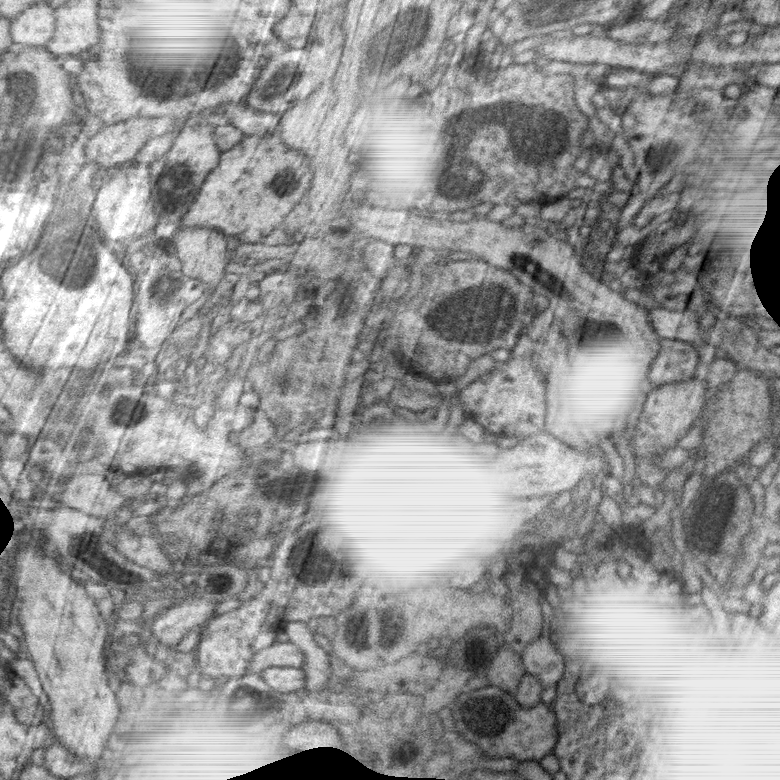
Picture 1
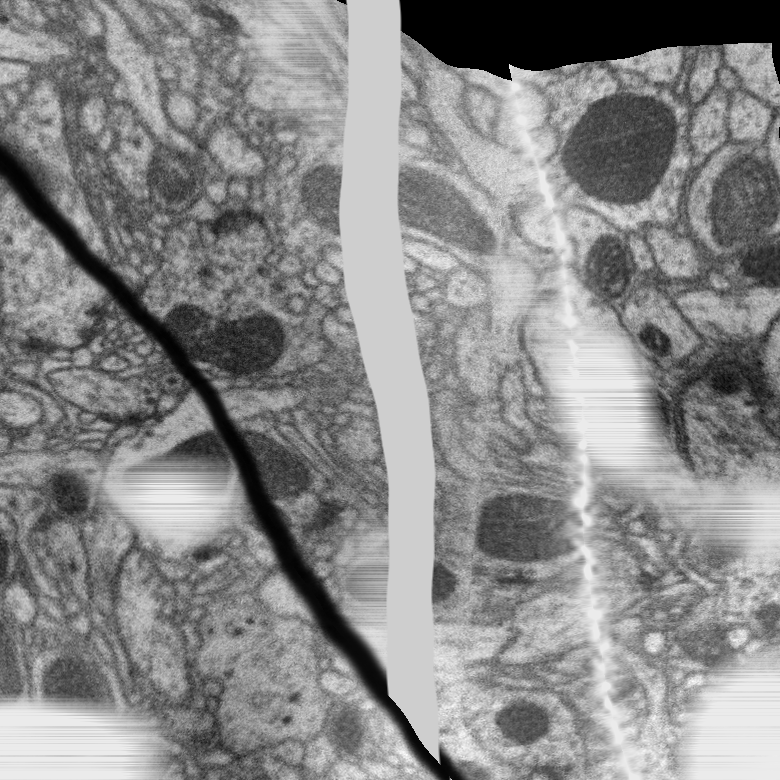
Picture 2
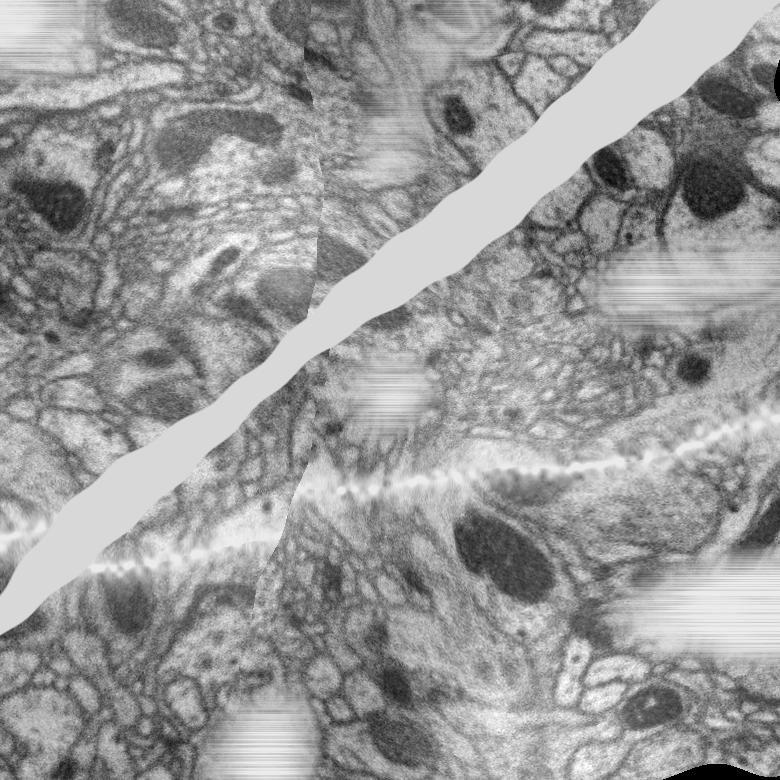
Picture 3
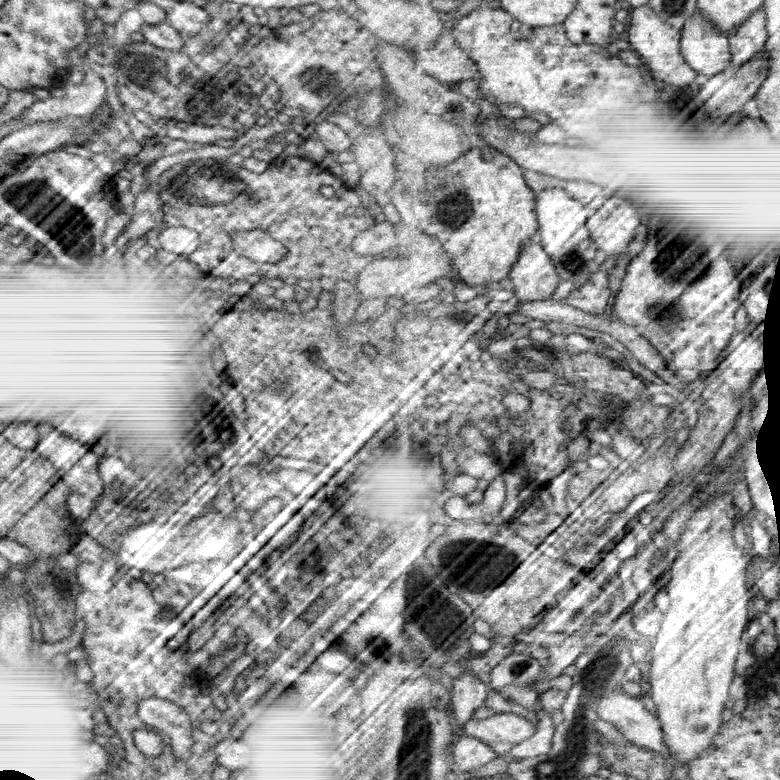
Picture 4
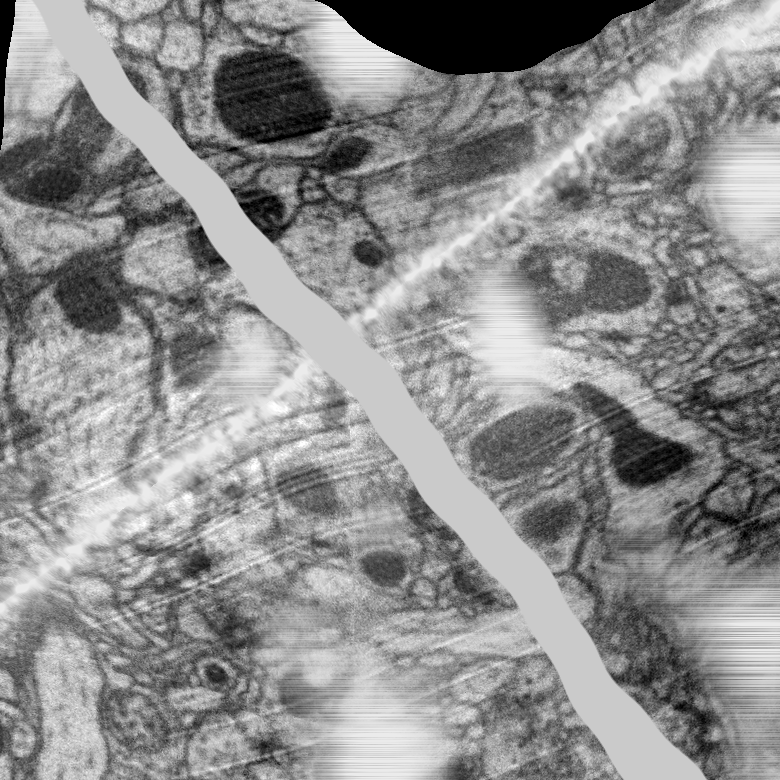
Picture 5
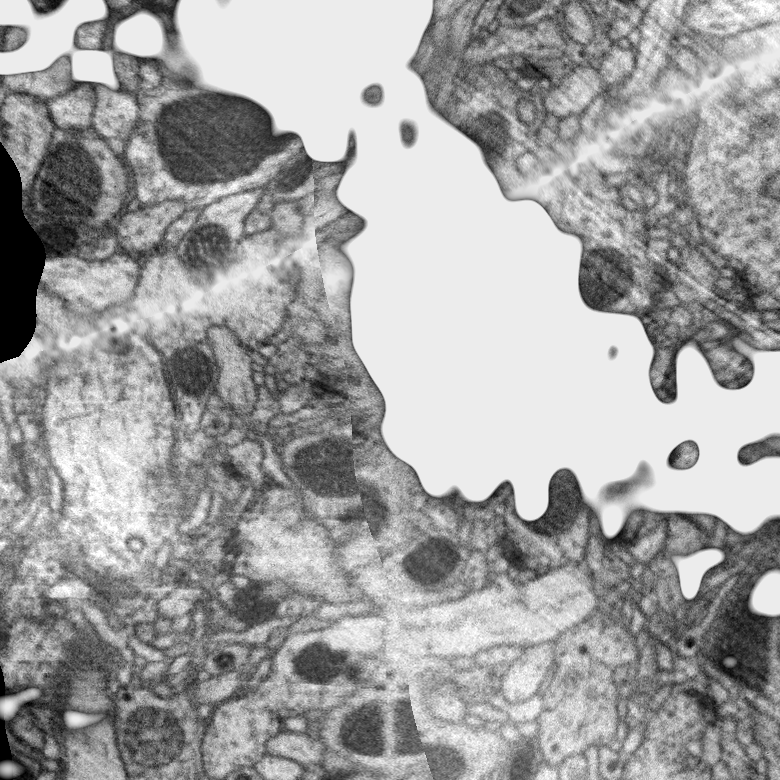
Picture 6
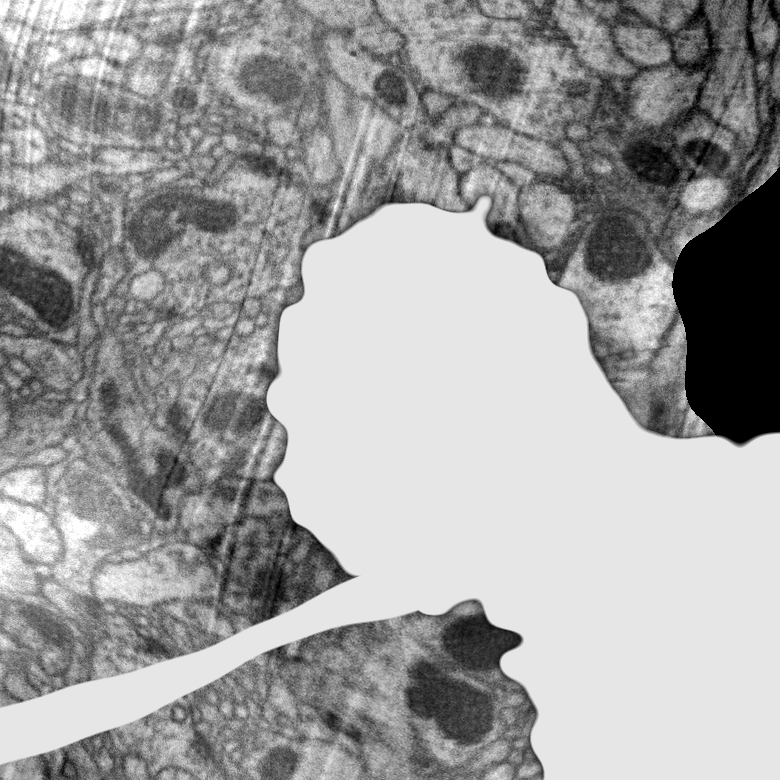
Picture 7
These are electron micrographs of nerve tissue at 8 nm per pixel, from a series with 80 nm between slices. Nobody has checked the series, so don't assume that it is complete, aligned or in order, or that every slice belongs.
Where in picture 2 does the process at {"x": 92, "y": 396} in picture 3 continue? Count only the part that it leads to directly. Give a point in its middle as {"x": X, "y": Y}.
{"x": 106, "y": 539}

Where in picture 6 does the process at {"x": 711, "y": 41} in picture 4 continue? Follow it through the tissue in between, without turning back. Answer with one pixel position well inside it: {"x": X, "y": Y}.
{"x": 69, "y": 111}

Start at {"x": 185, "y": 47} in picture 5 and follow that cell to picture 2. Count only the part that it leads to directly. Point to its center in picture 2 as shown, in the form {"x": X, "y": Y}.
{"x": 710, "y": 129}

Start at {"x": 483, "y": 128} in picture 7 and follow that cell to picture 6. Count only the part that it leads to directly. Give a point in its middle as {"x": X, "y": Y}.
{"x": 139, "y": 232}

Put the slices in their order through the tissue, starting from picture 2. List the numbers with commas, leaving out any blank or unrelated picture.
2, 6, 5, 1, 3, 7, 4

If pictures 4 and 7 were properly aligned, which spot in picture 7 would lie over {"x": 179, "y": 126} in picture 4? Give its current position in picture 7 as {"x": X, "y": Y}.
{"x": 128, "y": 157}

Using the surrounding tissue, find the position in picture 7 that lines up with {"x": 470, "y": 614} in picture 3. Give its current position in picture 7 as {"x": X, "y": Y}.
{"x": 399, "y": 751}

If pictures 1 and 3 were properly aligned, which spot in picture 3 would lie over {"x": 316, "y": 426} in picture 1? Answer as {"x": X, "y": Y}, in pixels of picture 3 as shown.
{"x": 482, "y": 424}

